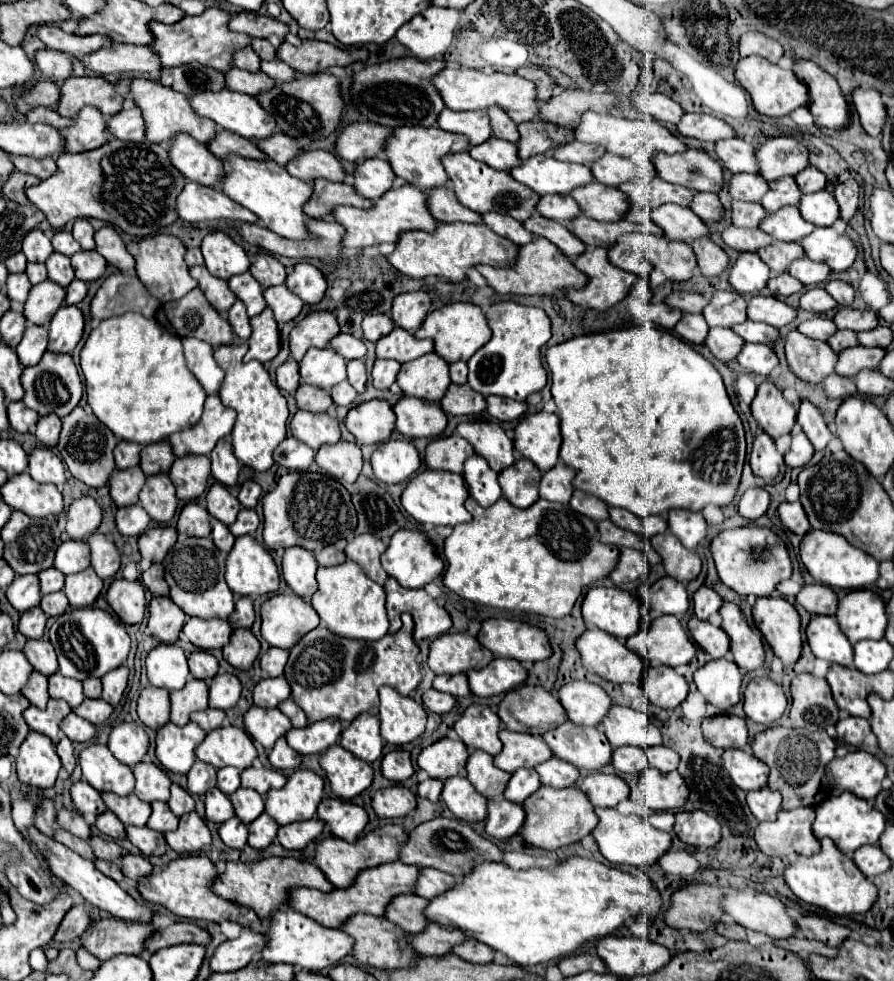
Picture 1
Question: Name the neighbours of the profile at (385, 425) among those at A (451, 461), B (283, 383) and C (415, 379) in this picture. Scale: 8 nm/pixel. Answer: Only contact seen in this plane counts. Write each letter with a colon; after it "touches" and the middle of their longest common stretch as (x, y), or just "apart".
A: apart
B: apart
C: apart

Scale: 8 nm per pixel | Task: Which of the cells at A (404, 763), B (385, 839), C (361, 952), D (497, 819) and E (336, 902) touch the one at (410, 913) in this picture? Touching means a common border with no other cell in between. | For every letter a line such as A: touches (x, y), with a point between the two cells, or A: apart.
A: apart
B: apart
C: touches (395, 925)
D: apart
E: touches (392, 898)

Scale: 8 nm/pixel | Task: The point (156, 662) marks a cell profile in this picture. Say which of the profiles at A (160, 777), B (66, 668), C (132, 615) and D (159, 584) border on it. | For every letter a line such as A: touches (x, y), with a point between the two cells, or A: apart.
A: apart
B: apart
C: apart
D: apart

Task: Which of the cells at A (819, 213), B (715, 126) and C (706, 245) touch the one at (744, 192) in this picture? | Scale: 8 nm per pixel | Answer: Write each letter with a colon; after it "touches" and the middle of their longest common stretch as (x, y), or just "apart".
A: apart
B: apart
C: apart

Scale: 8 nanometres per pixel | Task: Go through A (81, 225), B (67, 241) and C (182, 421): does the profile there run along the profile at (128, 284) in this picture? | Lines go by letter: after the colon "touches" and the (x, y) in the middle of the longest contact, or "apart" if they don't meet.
A: apart
B: apart
C: touches (127, 312)

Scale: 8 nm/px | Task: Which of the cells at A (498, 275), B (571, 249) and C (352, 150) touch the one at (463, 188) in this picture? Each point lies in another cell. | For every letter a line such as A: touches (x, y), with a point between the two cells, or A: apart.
A: apart
B: touches (530, 216)
C: apart

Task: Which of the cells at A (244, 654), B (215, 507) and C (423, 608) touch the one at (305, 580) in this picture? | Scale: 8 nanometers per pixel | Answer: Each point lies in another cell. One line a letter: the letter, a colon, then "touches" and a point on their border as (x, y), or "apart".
A: apart
B: apart
C: apart

